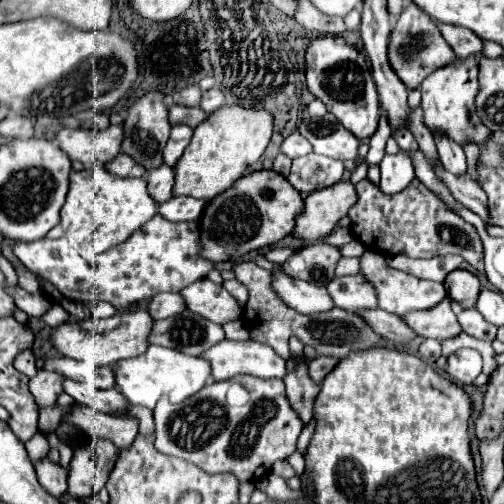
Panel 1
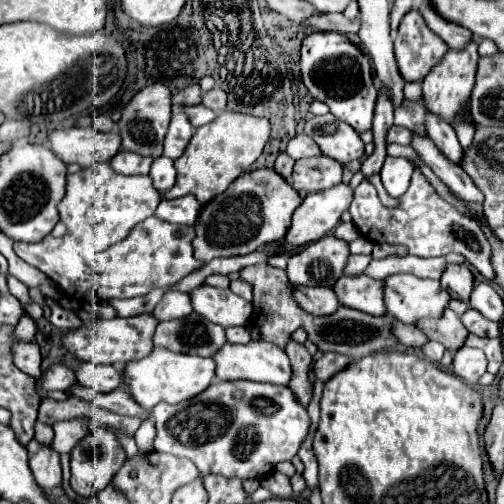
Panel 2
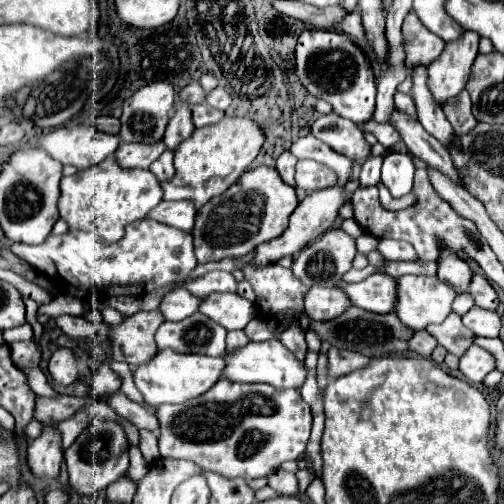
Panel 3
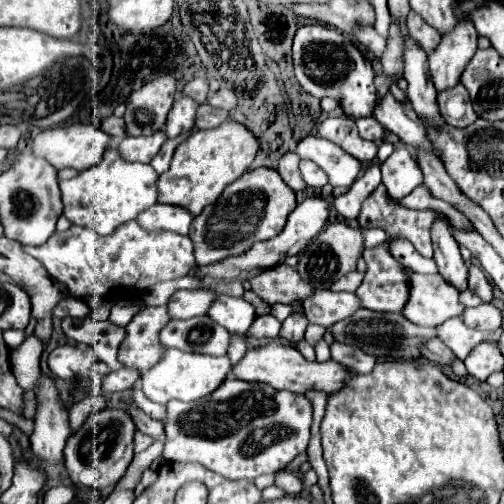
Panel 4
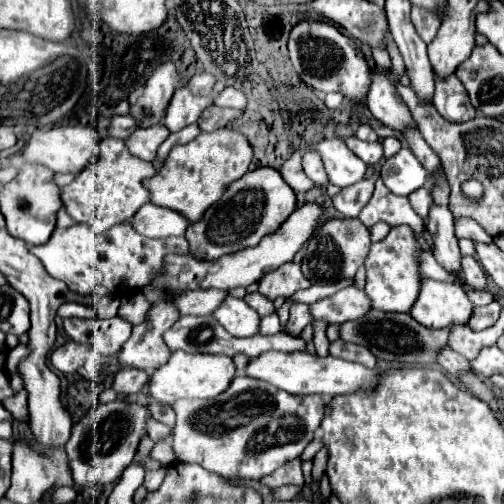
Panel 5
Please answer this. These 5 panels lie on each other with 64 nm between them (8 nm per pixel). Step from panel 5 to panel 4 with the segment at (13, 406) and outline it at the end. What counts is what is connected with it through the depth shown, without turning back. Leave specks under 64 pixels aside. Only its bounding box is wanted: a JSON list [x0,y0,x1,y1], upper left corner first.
[24,392,38,418]

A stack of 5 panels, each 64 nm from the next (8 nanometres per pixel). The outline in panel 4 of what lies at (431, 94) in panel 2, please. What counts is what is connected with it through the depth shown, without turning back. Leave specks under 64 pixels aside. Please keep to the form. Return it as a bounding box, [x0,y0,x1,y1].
[428,20,478,92]

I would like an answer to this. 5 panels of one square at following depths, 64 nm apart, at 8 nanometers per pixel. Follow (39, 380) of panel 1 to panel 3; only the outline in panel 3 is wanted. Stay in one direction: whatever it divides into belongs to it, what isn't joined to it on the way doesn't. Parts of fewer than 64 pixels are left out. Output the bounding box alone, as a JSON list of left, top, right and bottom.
[48,348,78,386]

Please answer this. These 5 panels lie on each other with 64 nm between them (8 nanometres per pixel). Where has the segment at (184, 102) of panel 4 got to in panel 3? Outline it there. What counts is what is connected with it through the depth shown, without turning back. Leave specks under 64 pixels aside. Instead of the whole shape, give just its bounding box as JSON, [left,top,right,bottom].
[164,104,194,152]

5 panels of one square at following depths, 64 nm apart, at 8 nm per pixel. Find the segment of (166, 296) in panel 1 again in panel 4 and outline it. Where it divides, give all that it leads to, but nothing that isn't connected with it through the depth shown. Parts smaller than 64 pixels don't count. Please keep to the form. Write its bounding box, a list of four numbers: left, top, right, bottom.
[168,290,216,320]

